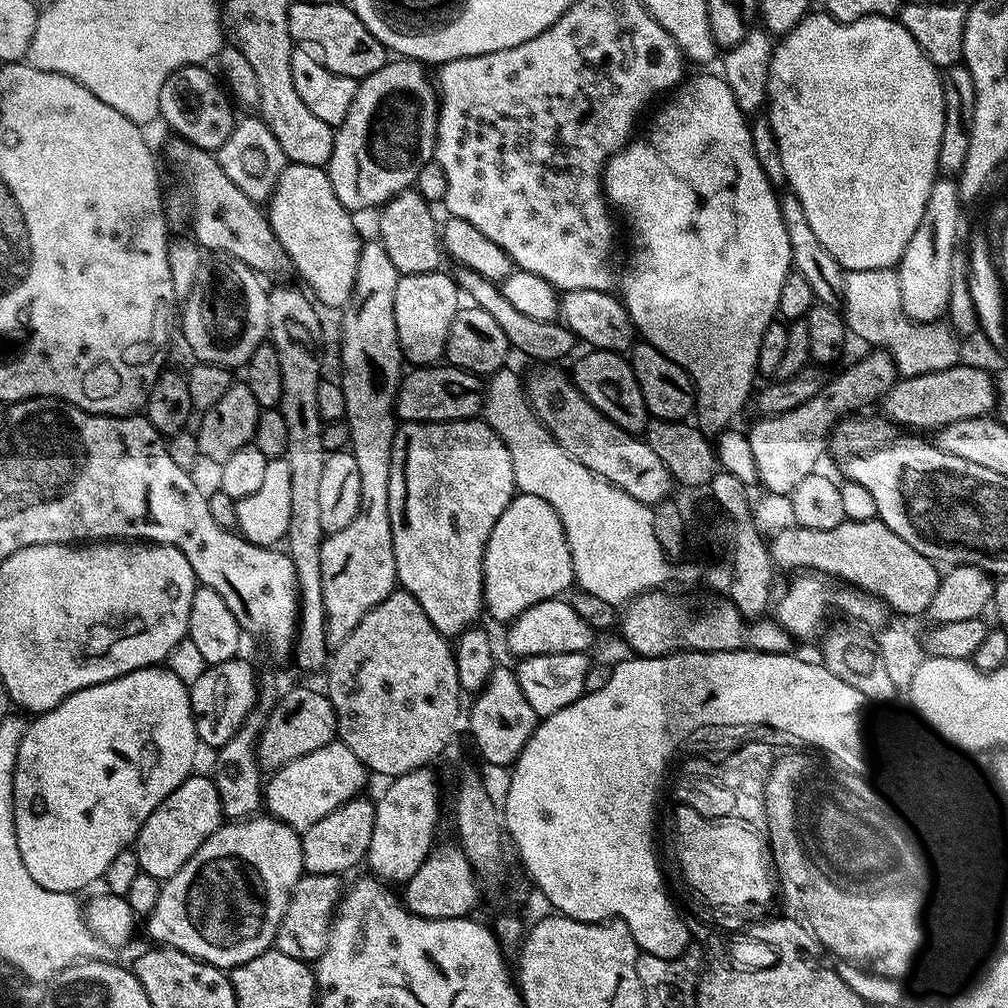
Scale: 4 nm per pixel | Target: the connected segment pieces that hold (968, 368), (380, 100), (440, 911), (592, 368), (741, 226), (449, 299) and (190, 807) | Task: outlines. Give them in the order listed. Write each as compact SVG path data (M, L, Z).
M961 362L946 370L897 379L896 385L882 397L883 404L885 412L883 415L893 425L901 424L904 428L928 428L931 424L943 426L962 418L978 418L989 415L996 406L996 381L991 371L988 373L984 368L975 368L972 364Z
M396 58L357 83L354 102L350 102L350 114L346 114L339 128L335 129L332 157L326 165L330 186L334 186L338 202L342 202L349 212L359 214L363 208L379 209L393 196L411 189L419 171L435 157L438 92L424 72L427 72L425 65L419 60Z
M458 846L452 848L440 848L429 852L428 856L418 866L418 874L410 878L403 885L402 899L404 905L411 910L415 916L422 918L458 918L459 916L471 917L472 912L480 904L480 889L482 884L477 879L477 874L467 861L466 854Z
M588 350L585 353L577 362L576 369L570 372L577 390L622 430L633 434L643 433L650 417L631 363L619 352Z
M689 75L663 101L665 104L657 110L656 117L653 118L645 136L637 135L629 139L620 151L608 157L602 179L609 205L613 209L620 208L621 214L628 219L629 230L632 231L632 261L629 262L624 277L621 280L619 277L618 280L618 295L624 302L624 309L630 314L637 333L647 343L654 345L659 352L666 354L666 358L670 358L688 371L694 385L695 427L705 434L716 434L735 421L732 419L743 410L744 403L747 400L749 403L753 395L752 379L757 379L758 376L756 370L758 346L762 346L762 334L766 326L770 326L777 319L778 294L782 290L782 282L786 282L788 273L793 271L793 267L790 238L786 235L786 225L782 223L778 192L766 178L762 166L758 166L758 154L754 154L749 117L738 110L734 94L730 94L730 86L726 86L723 75L691 76Z
M444 270L401 276L394 289L394 323L398 325L398 342L405 361L412 366L432 366L445 355L450 322L462 307L460 285Z
M199 774L189 776L153 810L150 818L146 818L146 822L140 827L140 832L134 841L134 851L140 863L140 871L158 878L161 882L169 880L193 856L198 846L202 846L207 836L220 827L221 823L222 813L215 779L208 777L207 780Z

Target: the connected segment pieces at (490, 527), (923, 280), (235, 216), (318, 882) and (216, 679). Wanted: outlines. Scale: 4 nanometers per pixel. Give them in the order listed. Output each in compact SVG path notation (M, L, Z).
M483 419L404 422L397 427L388 491L396 578L445 638L455 638L473 627L485 611L484 551L504 507L517 492L510 450Z
M952 178L936 179L930 190L930 198L926 198L926 210L922 210L922 222L918 222L918 230L914 230L914 235L910 237L910 242L896 268L902 310L911 320L919 324L934 324L943 321L948 315L950 282L952 281L952 255L958 251L956 231L960 228L960 207L962 207L962 201L957 181Z
M172 138L164 148L164 156L168 159L169 166L180 175L180 180L184 183L189 198L192 199L193 233L191 232L191 235L201 249L208 251L209 248L212 254L223 254L225 257L242 262L257 274L273 272L274 275L280 276L284 271L292 268L286 250L282 250L282 246L272 232L265 209L257 201L246 198L246 194L242 194L242 190L238 190L238 186L234 186L234 182L226 178L226 170L222 170L219 159L213 153L194 146L189 140Z
M310 873L301 876L286 906L286 914L282 914L274 945L275 951L290 954L290 958L305 962L319 960L326 950L326 942L332 929L332 917L335 916L342 899L340 881L342 880L339 875Z
M243 658L209 664L202 678L190 686L192 693L192 717L196 727L196 738L201 745L209 744L212 750L218 750L244 725L244 720L256 704L258 683L256 672Z

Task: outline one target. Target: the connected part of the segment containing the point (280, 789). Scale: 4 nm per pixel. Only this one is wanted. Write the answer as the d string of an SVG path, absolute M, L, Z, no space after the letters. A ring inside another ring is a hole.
M333 742L322 746L322 750L314 750L314 754L306 754L306 758L298 758L275 769L269 776L272 777L269 780L267 777L262 792L267 811L282 823L297 830L305 830L314 822L326 818L330 810L359 797L366 769L354 750L350 750L345 744Z

